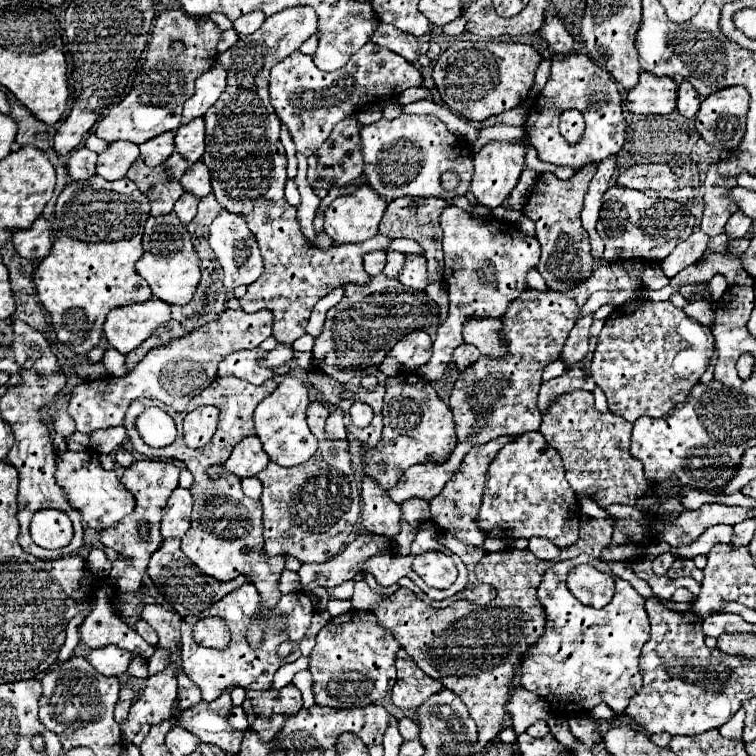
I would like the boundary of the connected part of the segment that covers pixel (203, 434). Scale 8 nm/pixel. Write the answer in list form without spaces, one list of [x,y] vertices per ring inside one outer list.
[[[201,406],[189,412],[183,420],[185,444],[189,448],[203,448],[213,438],[219,418],[219,410],[214,406]]]

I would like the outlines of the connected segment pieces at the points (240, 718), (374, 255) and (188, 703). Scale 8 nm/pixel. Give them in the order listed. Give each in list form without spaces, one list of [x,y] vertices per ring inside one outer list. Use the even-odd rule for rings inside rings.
[[[241,706],[231,708],[229,722],[231,722],[231,726],[233,726],[233,728],[237,728],[237,730],[241,730],[241,732],[245,732],[245,728],[249,728],[249,724],[247,724],[247,716],[245,716],[245,712],[243,712],[243,708],[241,708]]]
[[[369,252],[369,254],[365,254],[363,262],[365,262],[365,270],[371,276],[377,276],[377,274],[381,274],[383,264],[385,264],[385,252]]]
[[[179,672],[179,708],[191,708],[201,702],[201,690],[183,674]]]

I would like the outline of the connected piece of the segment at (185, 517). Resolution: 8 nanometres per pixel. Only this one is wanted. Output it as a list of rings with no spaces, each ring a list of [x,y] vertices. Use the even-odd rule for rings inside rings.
[[[175,488],[169,496],[169,502],[161,520],[161,536],[163,538],[183,538],[191,524],[191,492],[185,488]]]

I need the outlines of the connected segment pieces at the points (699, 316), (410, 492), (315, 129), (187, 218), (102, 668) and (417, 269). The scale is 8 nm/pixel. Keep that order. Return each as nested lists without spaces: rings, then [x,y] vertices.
[[[687,302],[683,306],[683,310],[687,312],[687,316],[695,318],[697,322],[705,324],[705,326],[711,326],[713,324],[713,310],[715,310],[715,304],[713,302]]]
[[[623,260],[623,262],[603,262],[597,270],[583,282],[573,284],[565,292],[557,290],[533,290],[525,288],[513,304],[509,304],[503,316],[503,328],[499,336],[505,342],[507,354],[501,358],[481,356],[477,362],[469,364],[465,372],[459,372],[459,380],[449,398],[449,408],[455,418],[457,432],[457,446],[451,452],[445,464],[417,464],[401,476],[401,480],[389,490],[389,496],[401,504],[409,498],[425,498],[433,500],[441,488],[453,478],[465,454],[499,436],[521,436],[525,432],[539,430],[541,426],[541,412],[537,408],[537,396],[541,386],[543,368],[561,356],[565,338],[569,330],[575,326],[579,308],[585,300],[597,292],[619,292],[619,290],[639,290],[641,288],[641,268],[657,266],[659,262],[647,260]]]
[[[373,42],[363,44],[351,56],[351,60],[345,64],[345,68],[335,70],[335,72],[317,70],[317,66],[313,64],[313,58],[303,54],[301,50],[291,52],[285,60],[281,60],[279,64],[273,66],[271,80],[269,80],[269,84],[271,84],[269,96],[271,96],[271,104],[277,112],[277,116],[289,128],[293,142],[297,146],[299,172],[295,176],[295,182],[301,192],[301,206],[297,208],[297,220],[303,230],[303,236],[309,242],[313,242],[317,236],[313,230],[313,218],[315,218],[315,212],[317,212],[321,200],[315,196],[313,188],[307,182],[307,158],[317,148],[321,148],[325,138],[331,134],[333,126],[337,122],[341,122],[345,116],[351,116],[351,114],[359,112],[363,106],[375,102],[375,100],[381,100],[379,96],[399,96],[403,90],[407,90],[411,86],[419,86],[421,82],[423,82],[421,72],[413,64],[409,64],[399,54],[385,50]]]
[[[185,192],[177,202],[175,202],[175,214],[183,224],[189,224],[195,214],[197,214],[197,198],[189,192]]]
[[[117,646],[87,650],[83,656],[103,676],[123,676],[127,672],[127,666],[131,660],[131,652],[121,650]]]
[[[409,254],[405,268],[401,270],[399,282],[413,288],[413,290],[425,290],[429,280],[427,280],[427,268],[425,268],[425,258]]]

